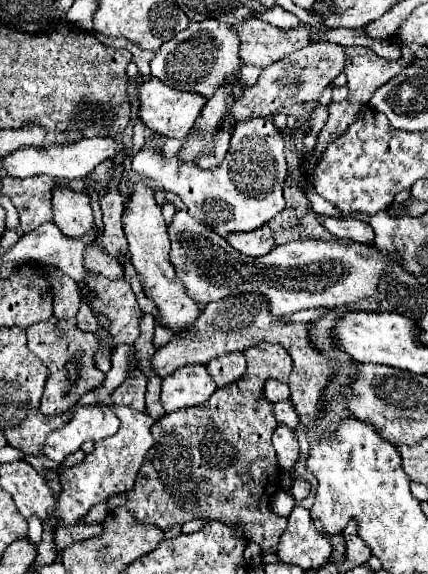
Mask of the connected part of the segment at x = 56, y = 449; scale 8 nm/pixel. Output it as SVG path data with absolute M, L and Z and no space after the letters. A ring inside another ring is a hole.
M84 405L62 428L50 432L42 446L42 456L60 464L68 454L82 448L84 442L100 442L118 432L118 418L108 406Z

